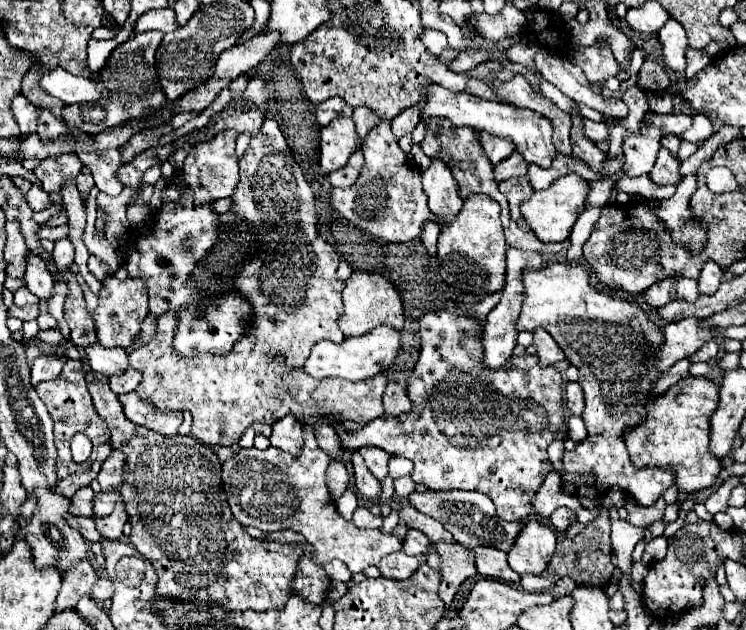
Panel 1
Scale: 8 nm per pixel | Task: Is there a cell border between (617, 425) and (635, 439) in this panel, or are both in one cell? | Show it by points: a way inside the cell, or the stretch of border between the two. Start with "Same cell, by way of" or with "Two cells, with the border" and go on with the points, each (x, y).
Two cells, with the border (651, 401), (650, 406), (647, 407), (646, 419), (639, 427), (627, 431), (624, 440), (632, 462), (638, 468), (664, 467)

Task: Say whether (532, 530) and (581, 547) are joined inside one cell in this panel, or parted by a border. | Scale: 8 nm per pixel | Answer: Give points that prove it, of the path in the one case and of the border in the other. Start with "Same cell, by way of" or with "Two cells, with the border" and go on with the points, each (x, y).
Two cells, with the border (521, 577), (523, 575), (540, 576), (540, 574), (544, 573), (544, 570), (548, 568), (555, 554), (557, 537), (559, 535)

